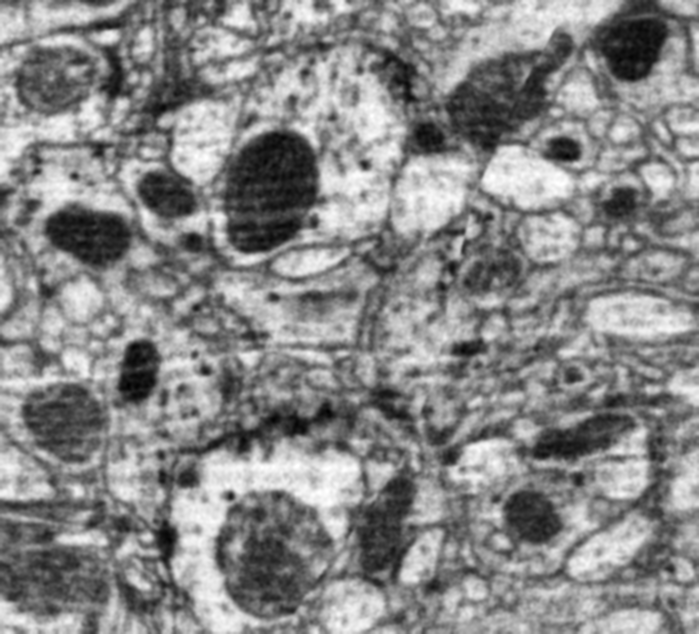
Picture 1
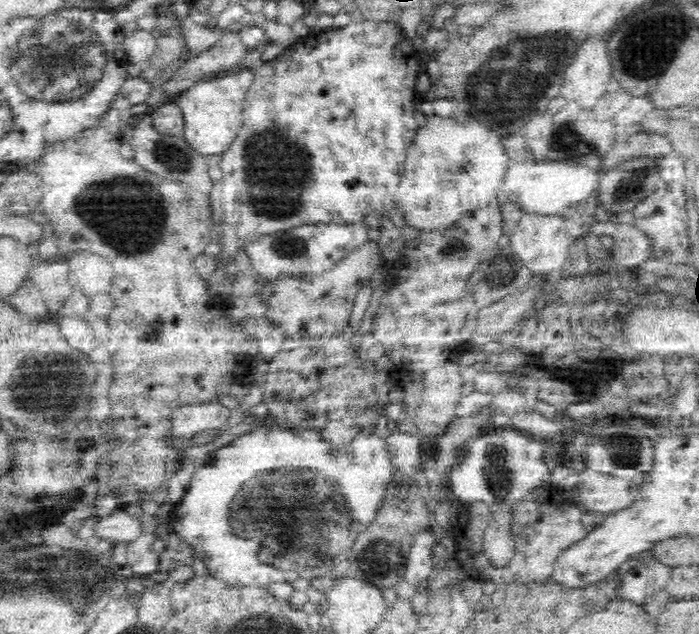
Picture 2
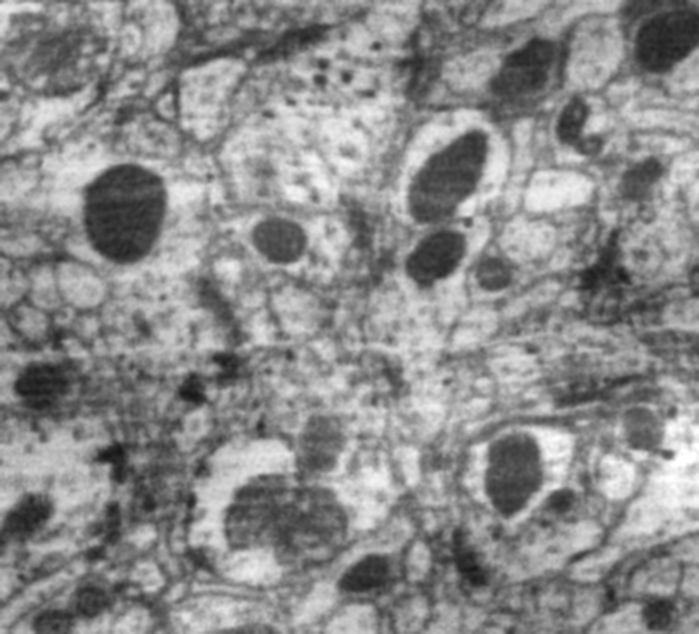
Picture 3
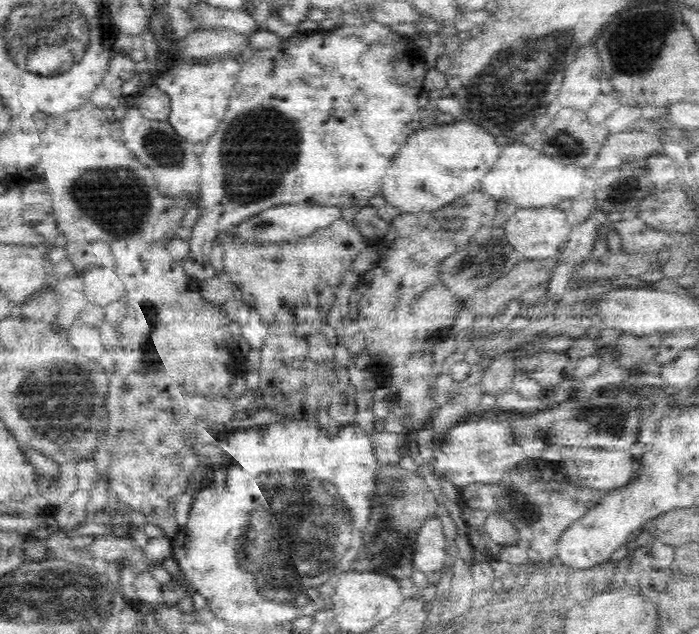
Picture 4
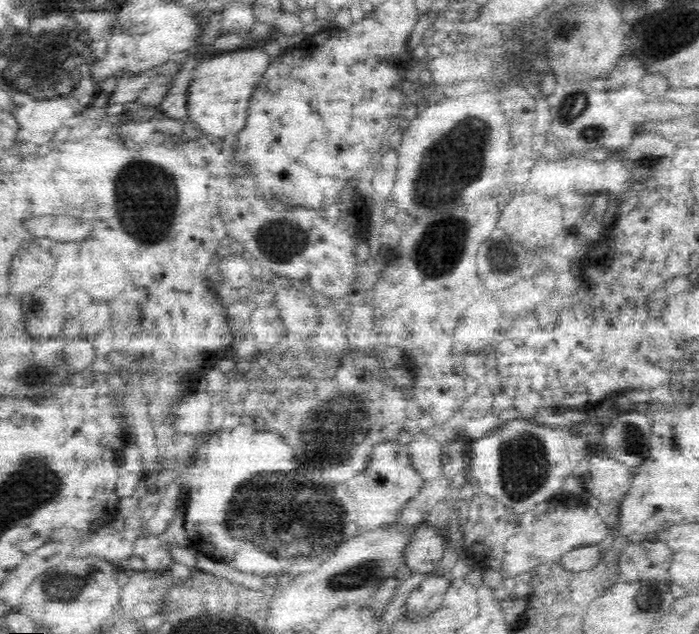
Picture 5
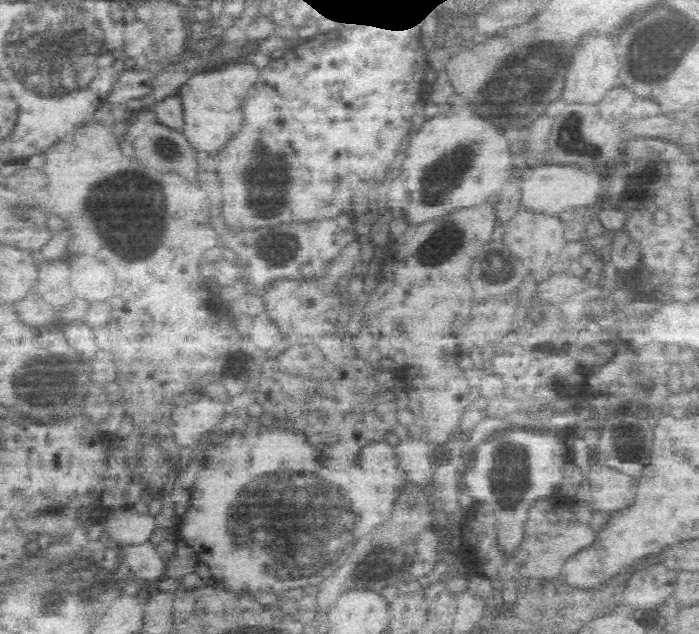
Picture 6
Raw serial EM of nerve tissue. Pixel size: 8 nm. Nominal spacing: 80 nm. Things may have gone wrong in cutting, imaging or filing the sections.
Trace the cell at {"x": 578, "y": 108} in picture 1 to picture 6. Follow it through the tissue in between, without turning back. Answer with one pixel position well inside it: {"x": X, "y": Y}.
{"x": 593, "y": 70}

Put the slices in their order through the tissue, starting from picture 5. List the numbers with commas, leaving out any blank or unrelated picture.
5, 3, 6, 2, 4, 1

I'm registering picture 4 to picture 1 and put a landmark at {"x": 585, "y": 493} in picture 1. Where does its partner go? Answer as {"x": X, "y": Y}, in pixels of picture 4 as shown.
{"x": 568, "y": 482}

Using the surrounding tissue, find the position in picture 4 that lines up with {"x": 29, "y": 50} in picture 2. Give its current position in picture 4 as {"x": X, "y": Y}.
{"x": 17, "y": 21}

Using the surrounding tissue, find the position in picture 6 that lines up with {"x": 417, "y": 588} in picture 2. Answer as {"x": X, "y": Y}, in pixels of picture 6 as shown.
{"x": 424, "y": 586}

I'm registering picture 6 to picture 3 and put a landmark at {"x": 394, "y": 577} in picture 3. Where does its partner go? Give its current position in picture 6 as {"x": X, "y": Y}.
{"x": 397, "y": 568}

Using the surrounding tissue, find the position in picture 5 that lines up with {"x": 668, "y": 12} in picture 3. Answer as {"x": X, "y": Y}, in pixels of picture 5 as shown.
{"x": 662, "y": 11}

